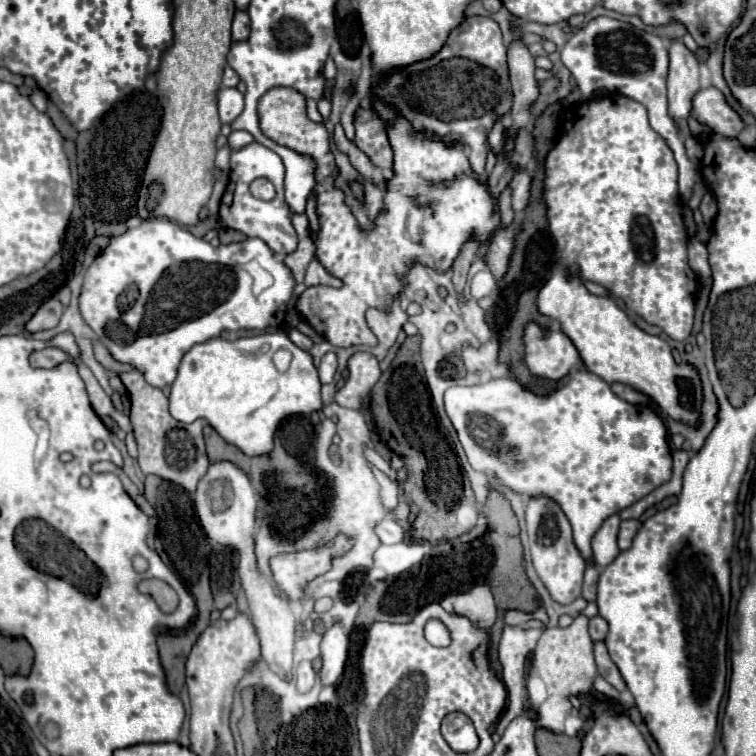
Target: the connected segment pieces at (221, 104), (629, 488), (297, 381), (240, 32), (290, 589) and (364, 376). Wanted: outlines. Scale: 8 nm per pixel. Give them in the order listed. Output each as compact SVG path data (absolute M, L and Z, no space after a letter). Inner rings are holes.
M222 87L218 91L218 111L222 123L232 123L244 109L244 95L238 89Z
M590 371L574 373L572 381L548 397L538 397L532 391L522 389L522 385L512 377L472 387L454 385L444 393L444 407L468 461L476 471L486 473L490 479L510 487L512 491L528 497L548 495L560 503L572 523L574 543L584 559L592 555L590 541L606 517L640 501L660 483L666 483L672 473L668 433L662 419L646 405L626 403L610 391L606 381Z
M282 329L236 341L214 337L194 345L184 355L170 391L170 415L176 421L206 419L228 445L248 457L268 455L274 449L276 429L286 417L318 411L322 411L322 399L314 359L308 351L296 347ZM280 347L292 351L292 363L284 373L276 371L272 363L272 353Z
M236 11L234 23L232 23L232 41L246 41L250 37L250 19L246 11Z
M336 537L336 545L332 549L278 555L272 559L274 583L286 597L300 599L304 585L316 575L326 573L330 569L330 557L348 551L348 547L350 541L346 537Z
M356 353L348 361L348 371L350 377L346 385L336 393L336 403L342 407L360 409L362 405L368 405L368 395L380 377L380 367L372 355Z

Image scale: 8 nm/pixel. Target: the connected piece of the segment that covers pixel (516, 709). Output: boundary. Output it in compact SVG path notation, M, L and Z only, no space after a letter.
M504 625L502 641L500 641L500 663L502 663L502 681L508 691L506 707L496 723L496 733L502 735L512 719L522 713L522 705L526 701L526 673L524 663L528 653L534 651L544 629L528 629Z

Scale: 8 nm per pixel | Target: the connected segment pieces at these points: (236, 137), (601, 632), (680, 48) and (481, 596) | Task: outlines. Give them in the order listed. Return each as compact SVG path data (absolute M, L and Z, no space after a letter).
M232 131L230 137L228 137L228 145L236 147L236 149L240 149L240 147L252 143L252 141L254 139L252 139L252 135L248 135L248 131Z
M600 615L590 619L590 637L592 637L592 641L602 641L606 637L606 631L608 631L608 623Z
M670 41L670 73L668 73L668 111L684 133L688 133L686 119L692 109L692 95L700 89L698 81L698 59L682 43Z
M474 585L468 591L448 595L452 599L452 607L456 613L466 615L480 627L492 627L498 615L494 595L488 585Z

